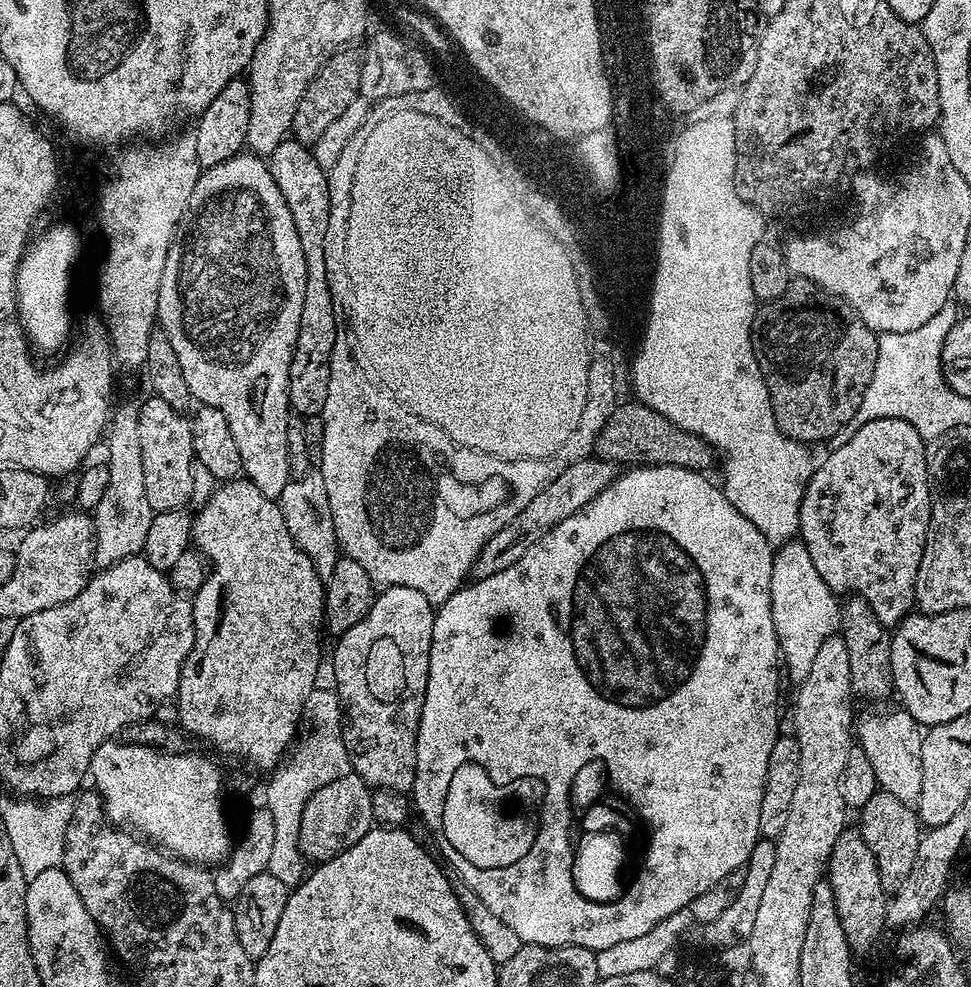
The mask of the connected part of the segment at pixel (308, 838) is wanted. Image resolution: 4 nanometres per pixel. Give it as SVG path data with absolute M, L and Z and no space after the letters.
M348 772L342 778L334 778L334 782L322 786L306 802L306 810L302 810L302 826L300 827L300 852L308 862L323 862L334 858L345 848L354 846L358 838L362 838L374 826L372 818L373 789L358 775Z

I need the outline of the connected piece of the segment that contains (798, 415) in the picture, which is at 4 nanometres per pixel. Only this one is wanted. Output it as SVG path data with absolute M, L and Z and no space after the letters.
M799 278L789 279L786 290L778 298L761 303L756 310L756 316L752 319L752 353L756 356L756 361L760 367L762 378L766 382L766 390L770 394L770 406L774 410L776 424L780 431L792 440L798 440L805 446L812 446L815 440L829 440L835 437L842 426L852 423L854 414L862 402L862 394L866 394L866 386L870 386L870 378L874 378L874 362L878 362L878 336L872 331L862 318L850 305L839 296L832 296L826 290L822 290L814 282L801 280Z

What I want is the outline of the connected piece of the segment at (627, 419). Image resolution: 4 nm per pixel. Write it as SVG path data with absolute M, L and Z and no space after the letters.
M639 402L617 403L610 418L596 436L594 452L601 460L615 466L643 466L645 464L669 464L689 468L692 472L704 472L712 464L714 449L701 436L690 434L658 414L650 406Z

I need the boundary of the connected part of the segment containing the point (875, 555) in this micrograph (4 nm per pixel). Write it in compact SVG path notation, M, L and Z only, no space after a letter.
M878 418L874 422L866 422L866 426L856 429L854 438L845 444L836 444L833 452L824 461L815 465L812 476L808 479L808 485L802 498L800 507L800 531L799 539L803 541L806 550L809 551L810 559L822 581L826 582L835 594L851 594L861 596L870 606L878 618L878 622L885 626L895 626L913 611L916 603L916 579L918 578L918 566L922 562L924 543L928 537L930 526L930 510L932 509L932 489L928 487L928 471L926 470L926 454L924 453L924 437L910 426L910 422L902 422L902 418Z

